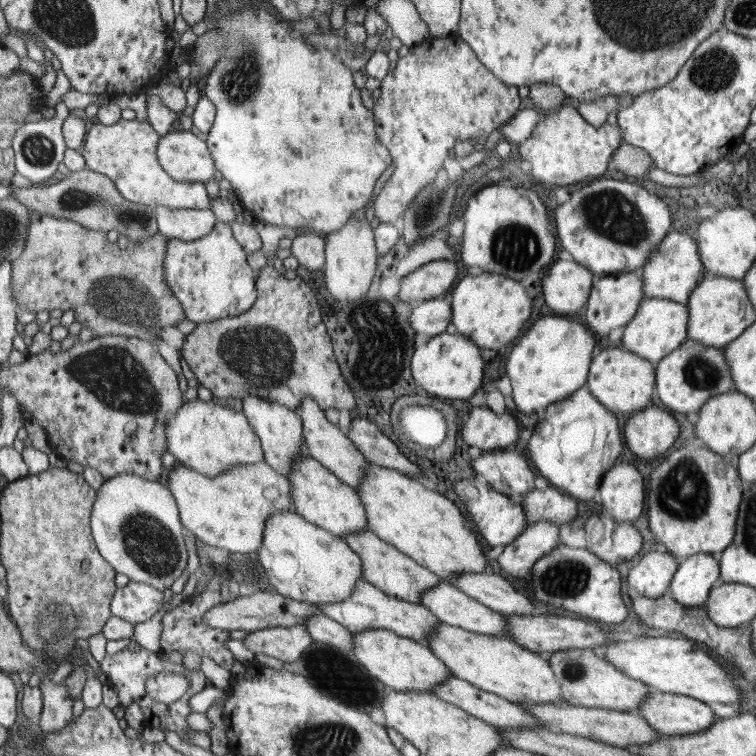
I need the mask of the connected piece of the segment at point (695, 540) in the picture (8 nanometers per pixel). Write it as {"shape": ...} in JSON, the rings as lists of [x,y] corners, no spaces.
{"shape":[[[705,445],[695,450],[680,448],[674,450],[660,466],[656,466],[648,480],[648,522],[650,530],[658,542],[664,544],[663,550],[674,556],[684,557],[708,553],[719,555],[728,548],[735,536],[738,508],[742,501],[743,480],[736,466],[725,464],[722,456],[712,453]]]}

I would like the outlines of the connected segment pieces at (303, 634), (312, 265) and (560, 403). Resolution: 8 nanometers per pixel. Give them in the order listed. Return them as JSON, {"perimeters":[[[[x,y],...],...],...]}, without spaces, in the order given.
{"perimeters":[[[[305,625],[274,627],[248,633],[243,643],[254,654],[267,654],[284,662],[294,662],[312,644]]],[[[317,233],[302,234],[293,239],[291,254],[309,270],[322,270],[326,263],[326,241]]],[[[587,385],[550,404],[540,414],[534,434],[526,444],[532,464],[551,487],[568,492],[574,498],[592,500],[599,493],[603,477],[622,452],[617,415],[600,404]]]]}

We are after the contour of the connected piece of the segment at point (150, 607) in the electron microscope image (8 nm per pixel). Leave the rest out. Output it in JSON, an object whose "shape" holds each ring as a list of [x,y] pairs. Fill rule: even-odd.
{"shape":[[[130,581],[111,600],[111,614],[132,624],[150,620],[163,606],[164,594],[143,582]]]}

